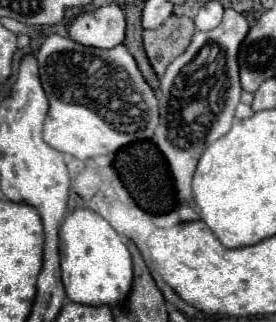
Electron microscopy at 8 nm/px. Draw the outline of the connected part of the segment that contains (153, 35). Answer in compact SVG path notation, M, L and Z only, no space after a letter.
M170 16L162 28L144 30L144 48L158 76L162 76L166 66L188 48L192 34L194 22L186 16Z

